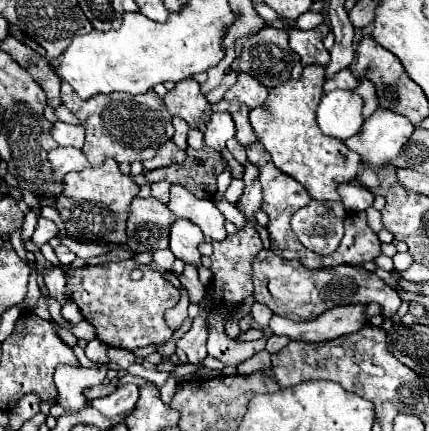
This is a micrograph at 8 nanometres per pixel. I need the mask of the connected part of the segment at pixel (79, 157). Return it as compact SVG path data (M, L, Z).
M56 147L48 153L48 157L50 157L50 163L54 167L56 181L62 181L64 175L70 171L82 171L82 169L90 167L84 153L80 149L74 149L74 147Z

